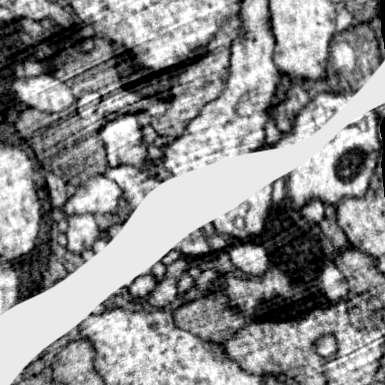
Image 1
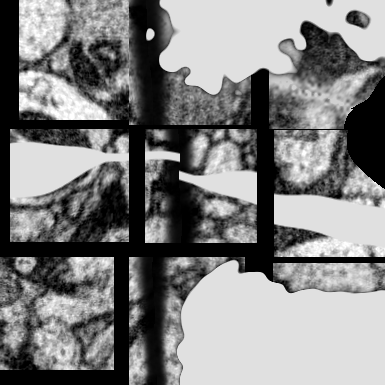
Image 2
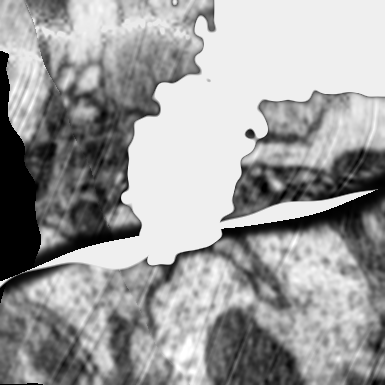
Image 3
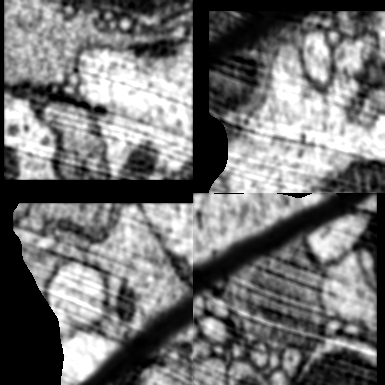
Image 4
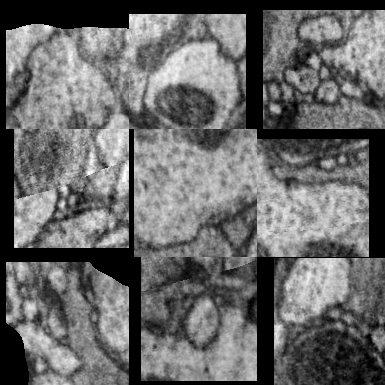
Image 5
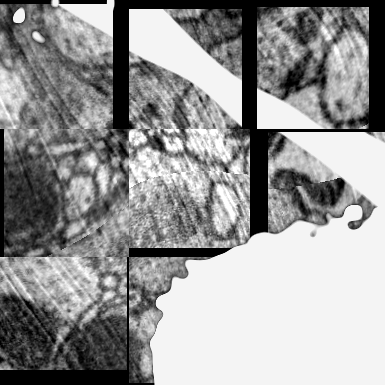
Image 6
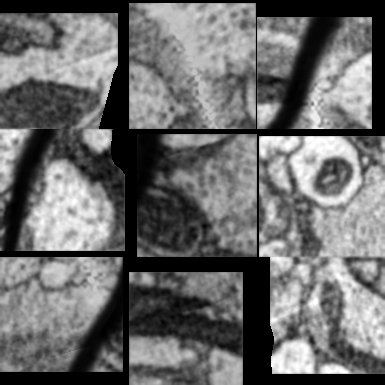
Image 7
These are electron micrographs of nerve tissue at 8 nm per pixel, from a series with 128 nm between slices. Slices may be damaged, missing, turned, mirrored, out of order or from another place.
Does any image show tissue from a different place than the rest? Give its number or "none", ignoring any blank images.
none

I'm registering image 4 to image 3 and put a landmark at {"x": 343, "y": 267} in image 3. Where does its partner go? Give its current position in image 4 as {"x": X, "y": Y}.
{"x": 280, "y": 93}

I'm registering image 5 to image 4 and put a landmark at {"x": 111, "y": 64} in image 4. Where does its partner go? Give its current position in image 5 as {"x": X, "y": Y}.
{"x": 340, "y": 197}

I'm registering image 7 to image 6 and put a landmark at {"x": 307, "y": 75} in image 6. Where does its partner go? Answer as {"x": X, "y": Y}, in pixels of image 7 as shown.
{"x": 335, "y": 349}

